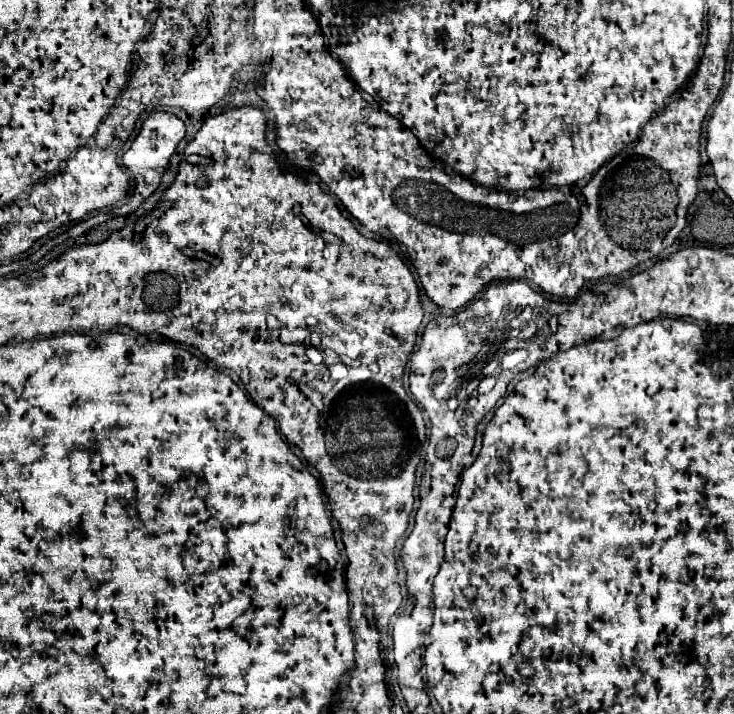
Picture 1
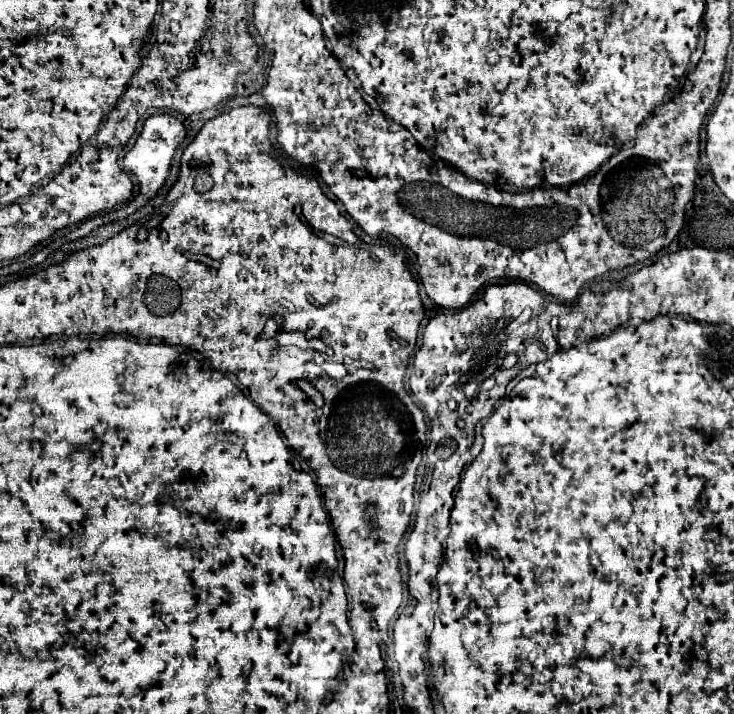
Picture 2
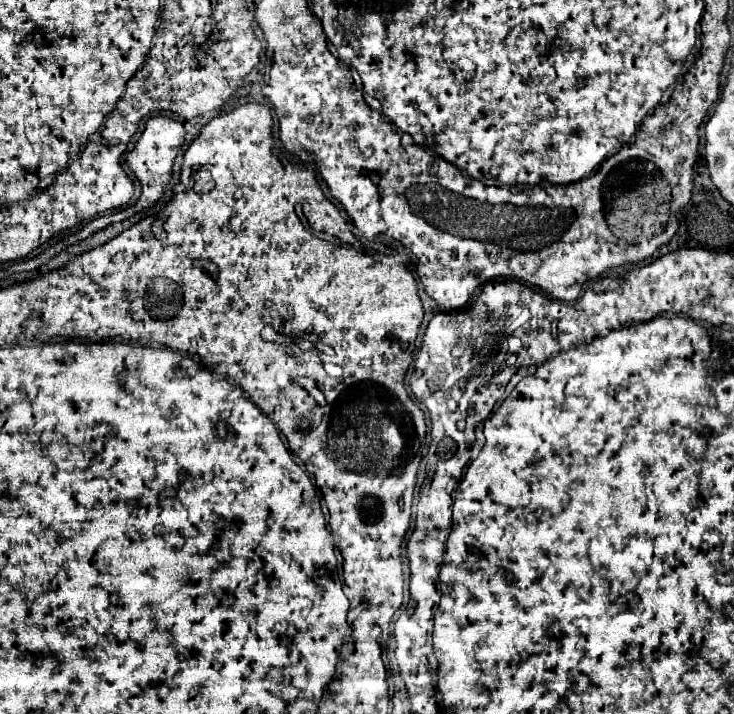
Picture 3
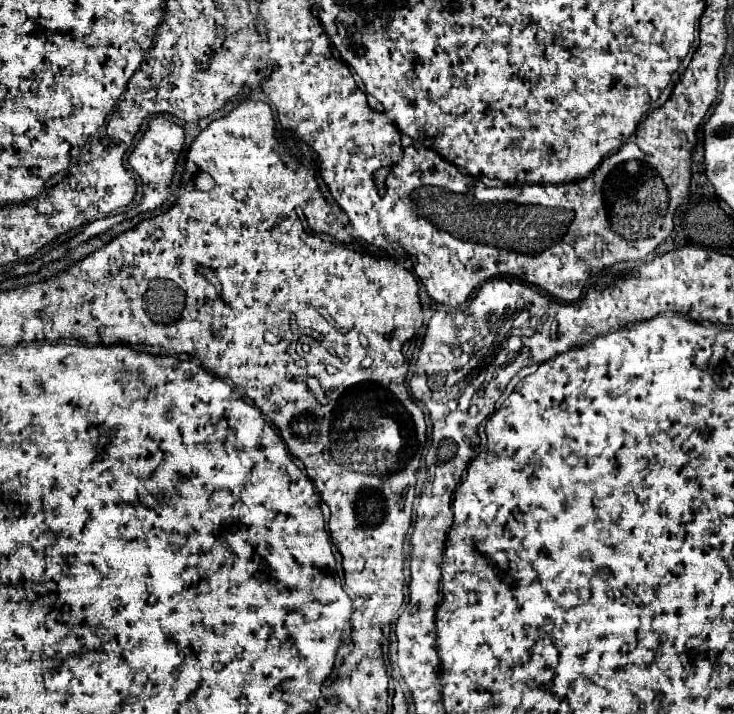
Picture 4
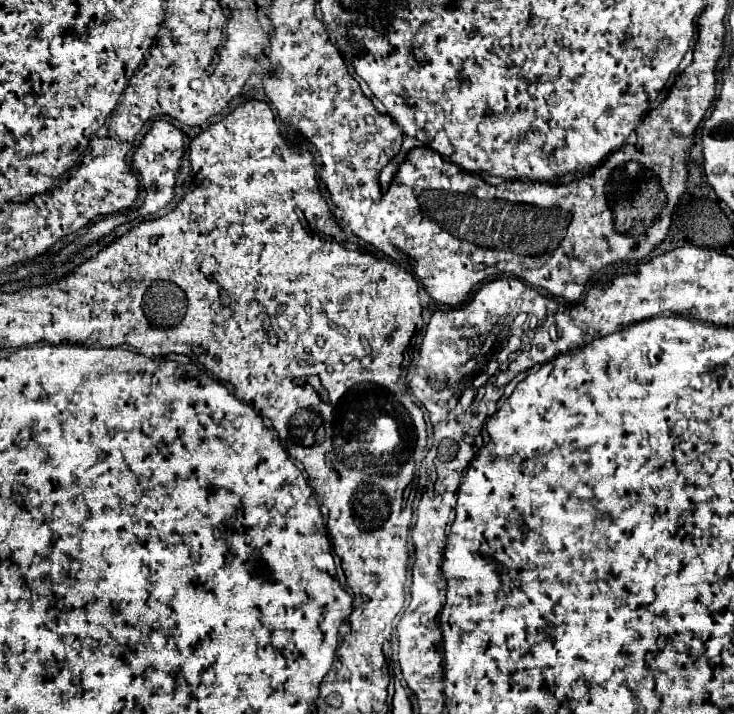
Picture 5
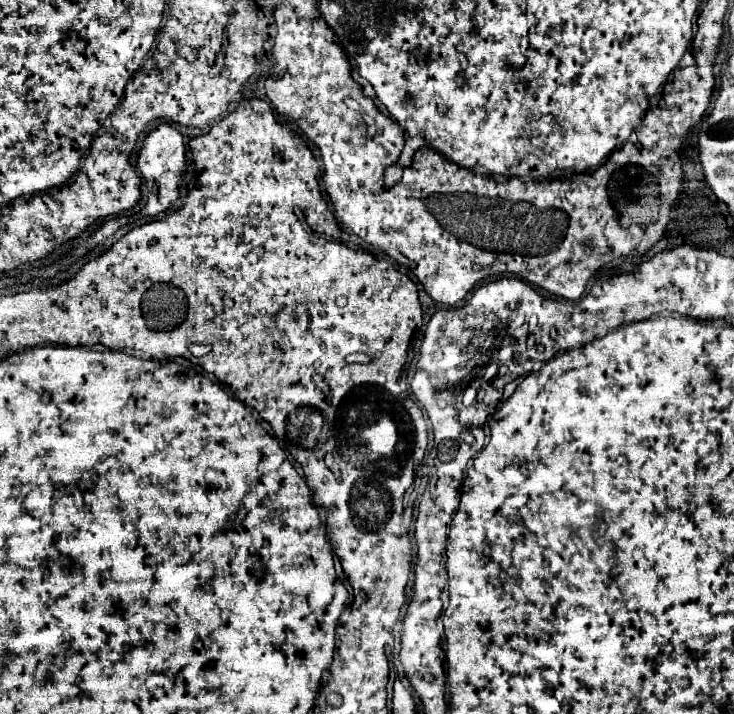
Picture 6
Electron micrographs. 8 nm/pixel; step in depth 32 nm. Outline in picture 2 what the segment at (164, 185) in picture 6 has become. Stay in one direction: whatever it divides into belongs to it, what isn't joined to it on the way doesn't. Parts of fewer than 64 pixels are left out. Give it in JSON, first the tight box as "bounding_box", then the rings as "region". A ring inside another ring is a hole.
{"bounding_box":[124,114,186,208],"region":[[[156,114],[156,116],[150,116],[144,122],[142,134],[138,136],[132,150],[124,156],[124,166],[128,166],[128,170],[132,170],[132,174],[136,176],[136,180],[140,184],[140,194],[134,198],[134,202],[130,206],[140,208],[158,194],[158,190],[164,186],[164,182],[166,182],[166,178],[170,174],[170,162],[172,162],[172,158],[176,154],[176,148],[184,140],[184,136],[186,136],[186,128],[174,116]]]}

